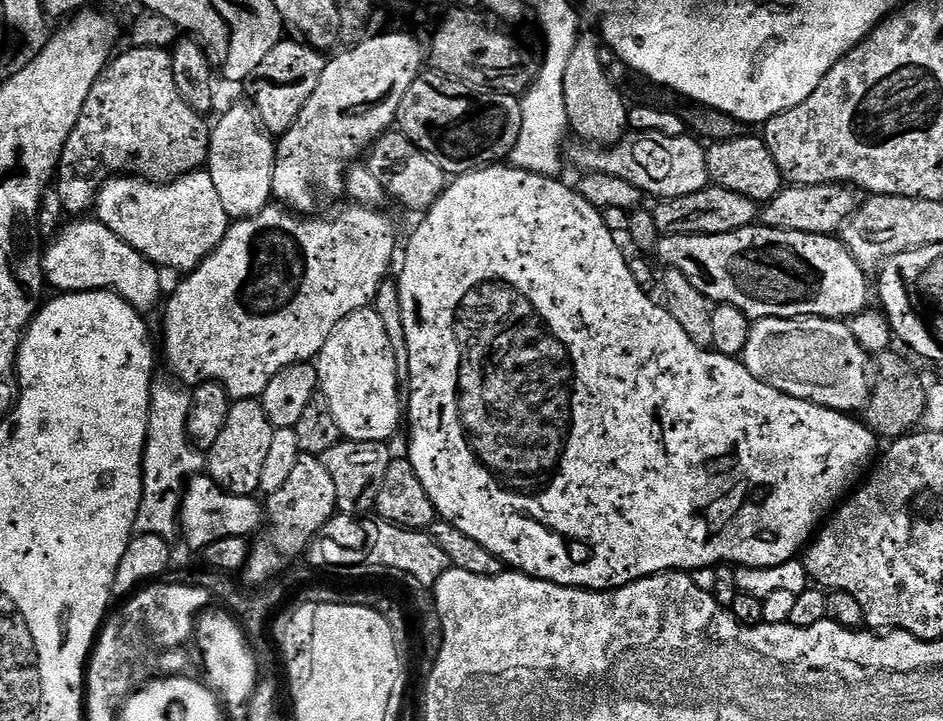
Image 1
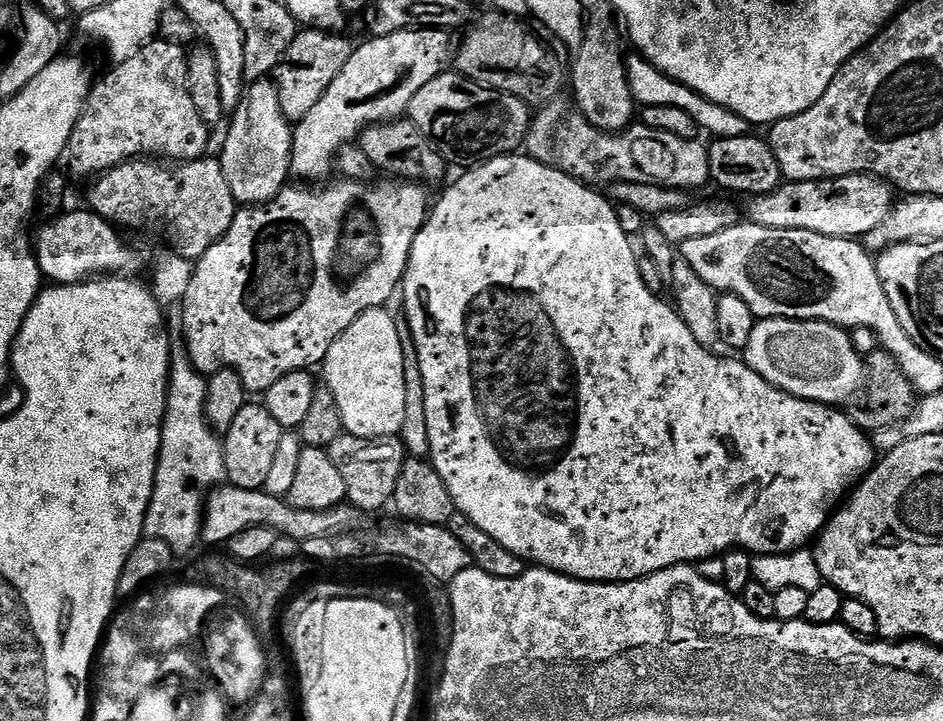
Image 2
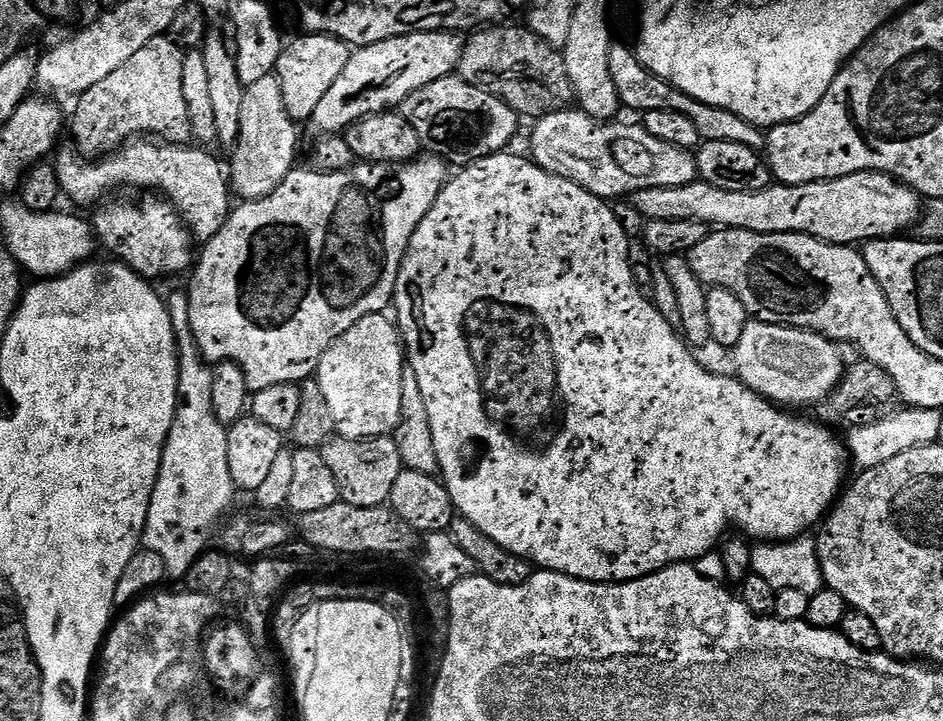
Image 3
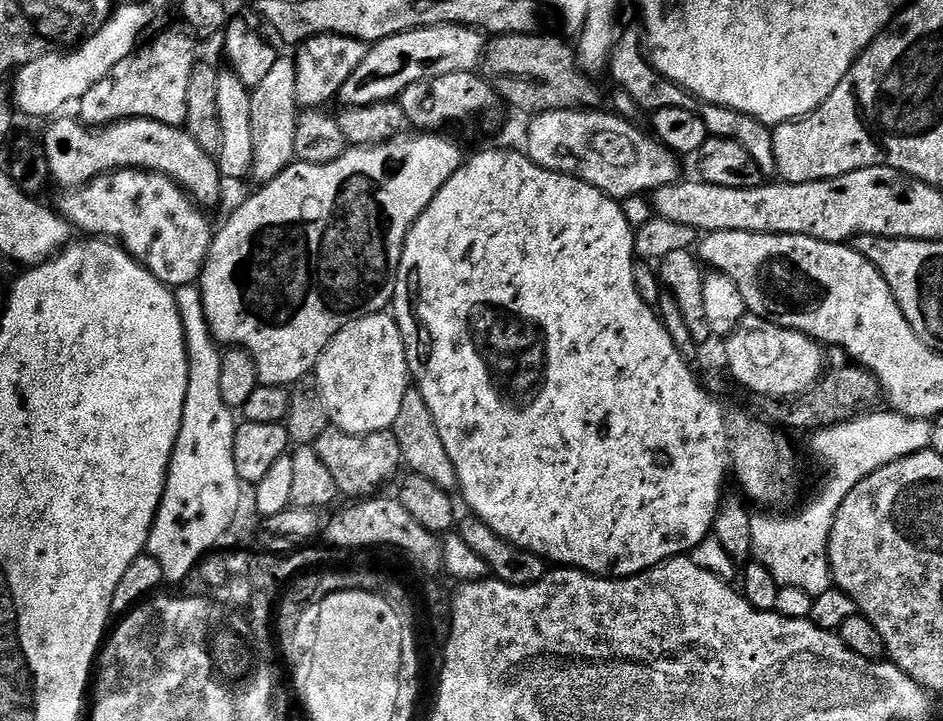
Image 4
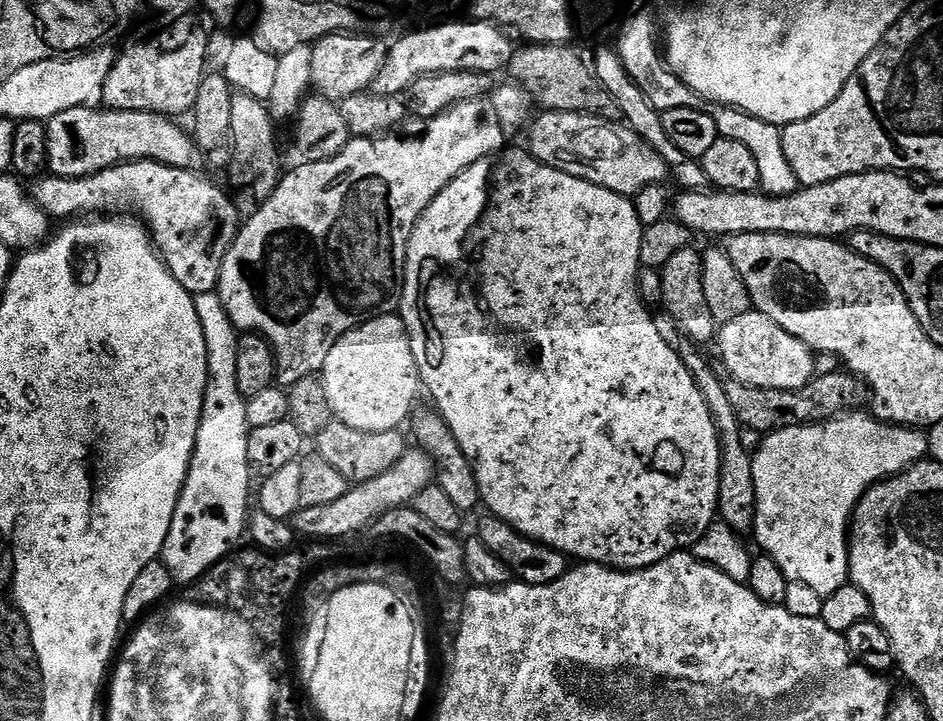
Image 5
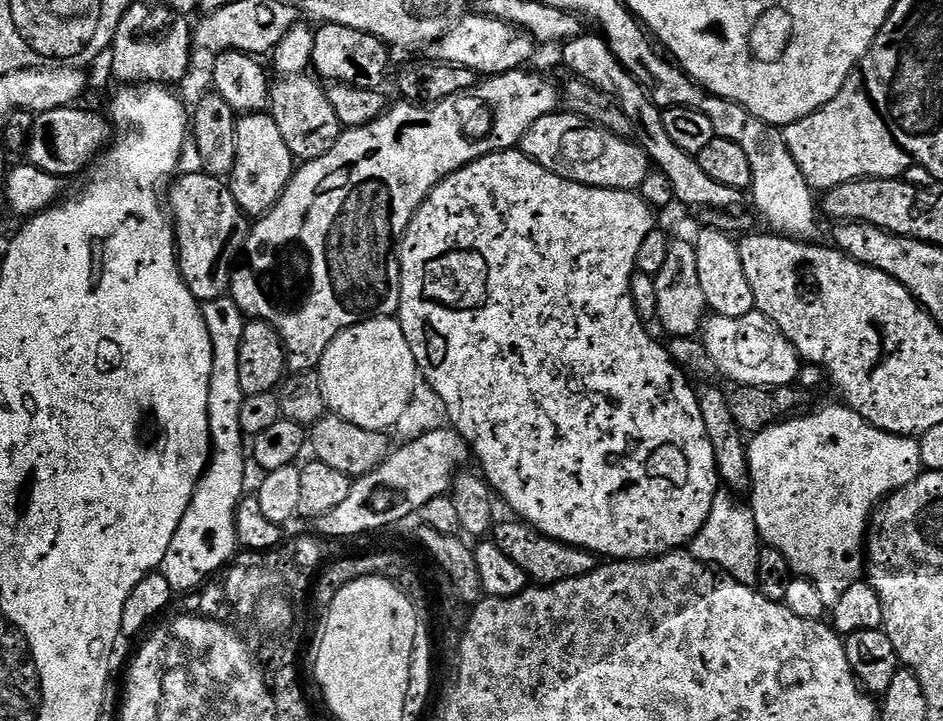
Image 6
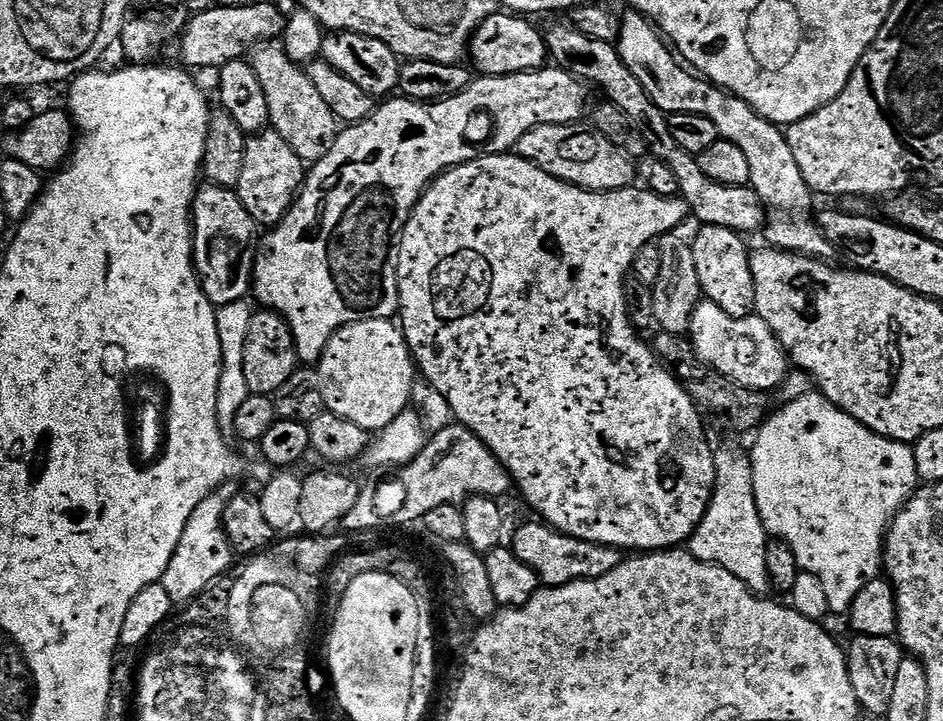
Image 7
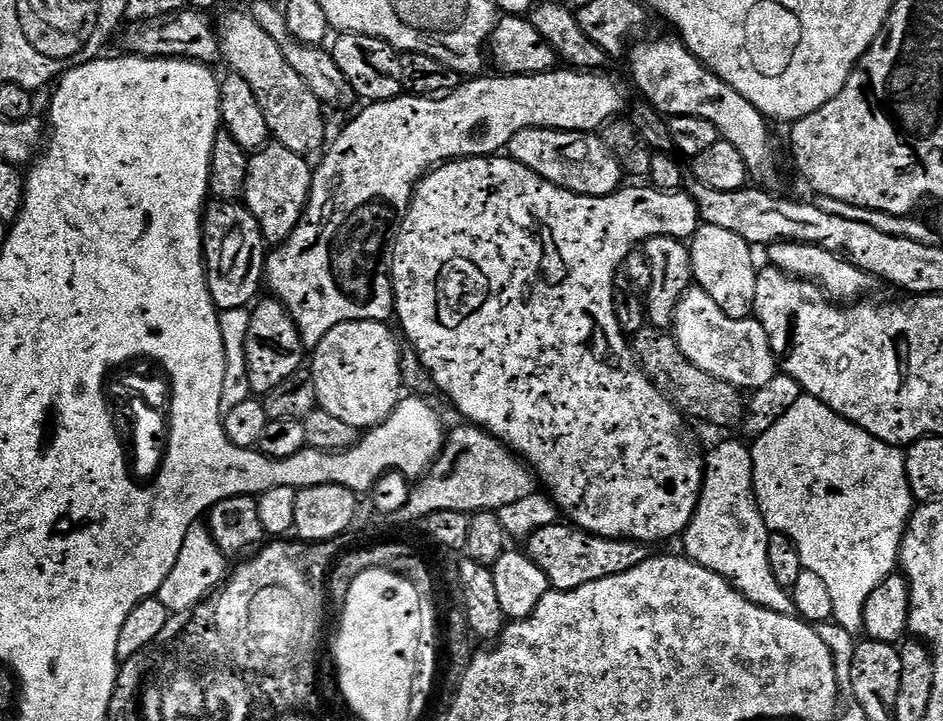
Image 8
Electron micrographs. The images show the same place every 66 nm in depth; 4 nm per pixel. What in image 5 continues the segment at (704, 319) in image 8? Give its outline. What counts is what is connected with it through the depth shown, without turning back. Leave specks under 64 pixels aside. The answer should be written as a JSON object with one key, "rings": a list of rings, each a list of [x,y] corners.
{"rings":[[[749,310],[729,324],[723,325],[718,332],[720,356],[728,367],[728,372],[741,385],[749,384],[755,388],[773,388],[793,392],[814,379],[817,371],[814,353],[798,338],[786,334],[782,326],[778,326],[766,314]]]}

